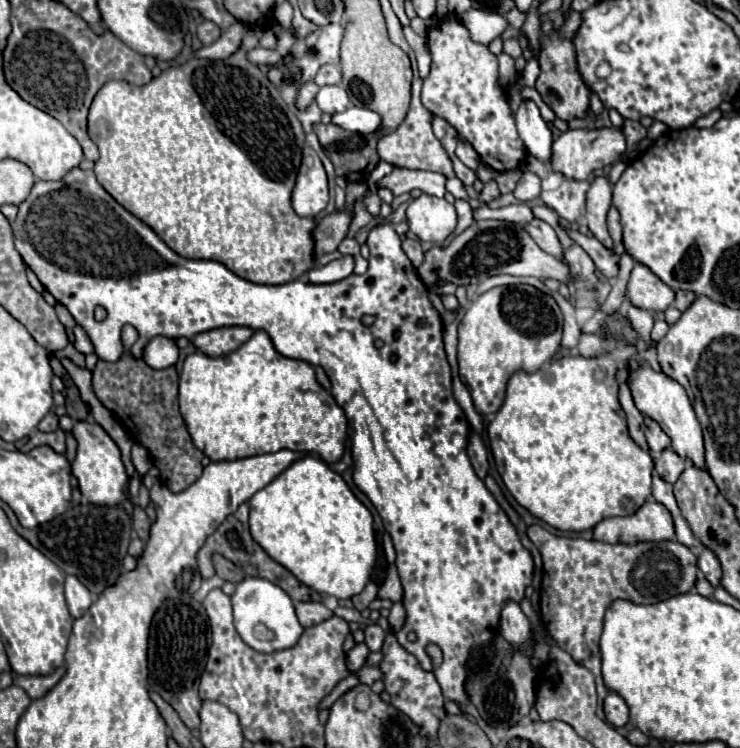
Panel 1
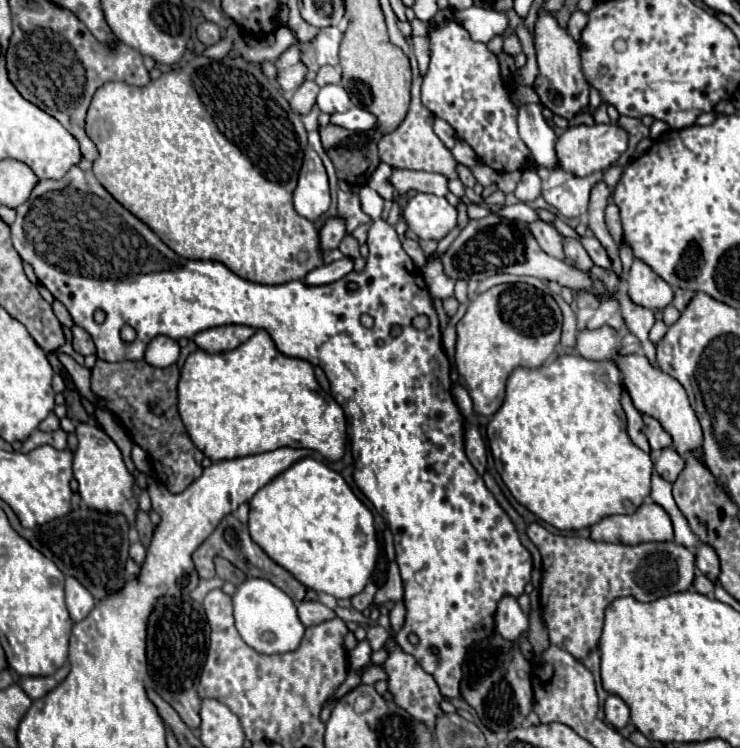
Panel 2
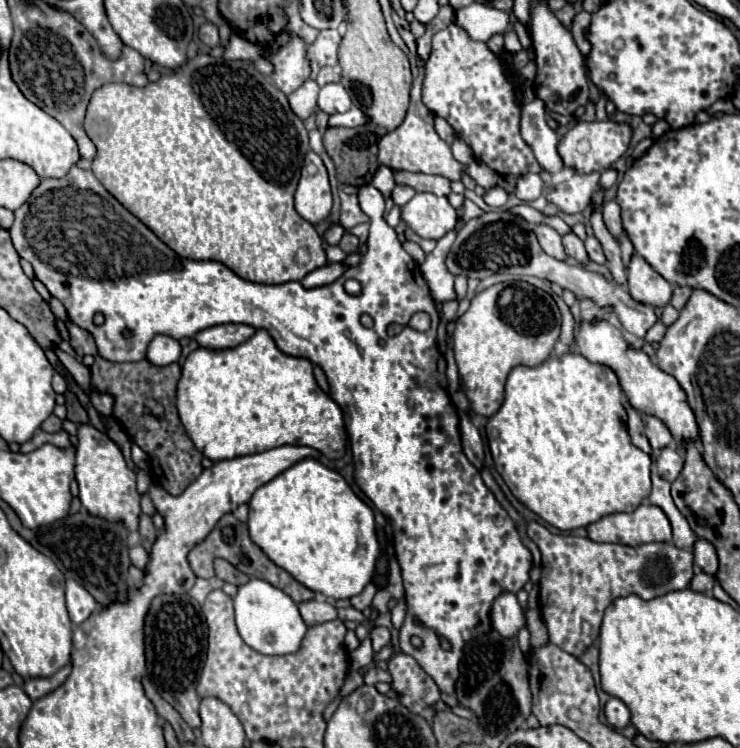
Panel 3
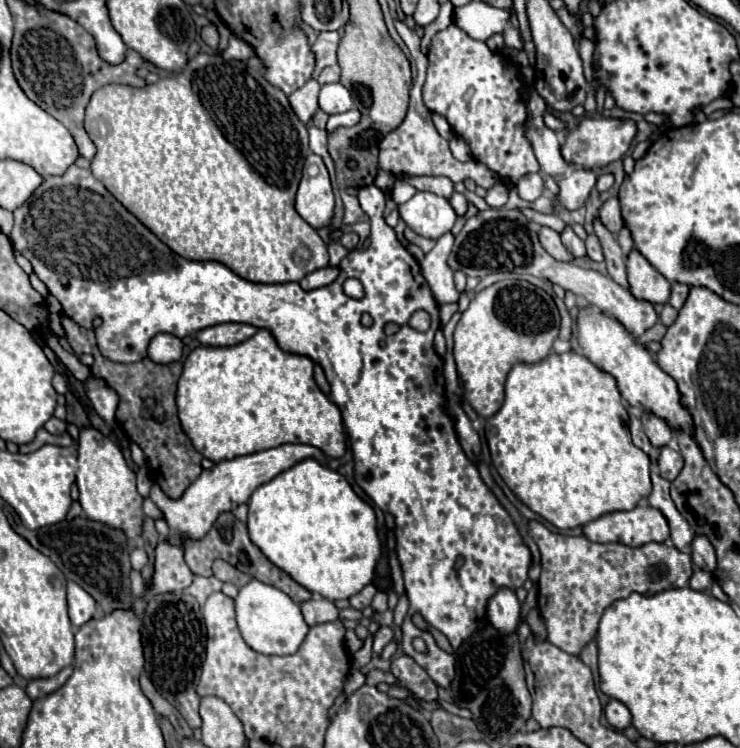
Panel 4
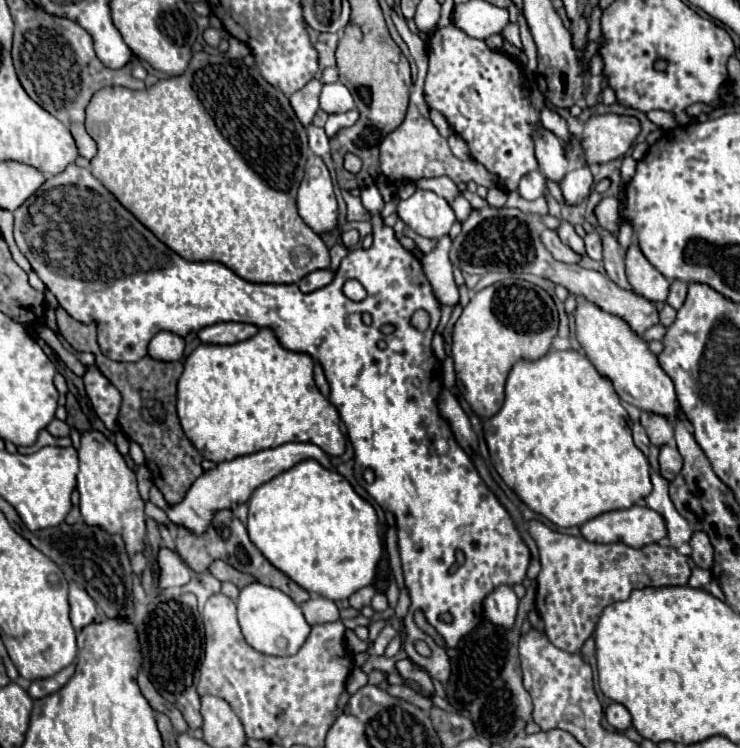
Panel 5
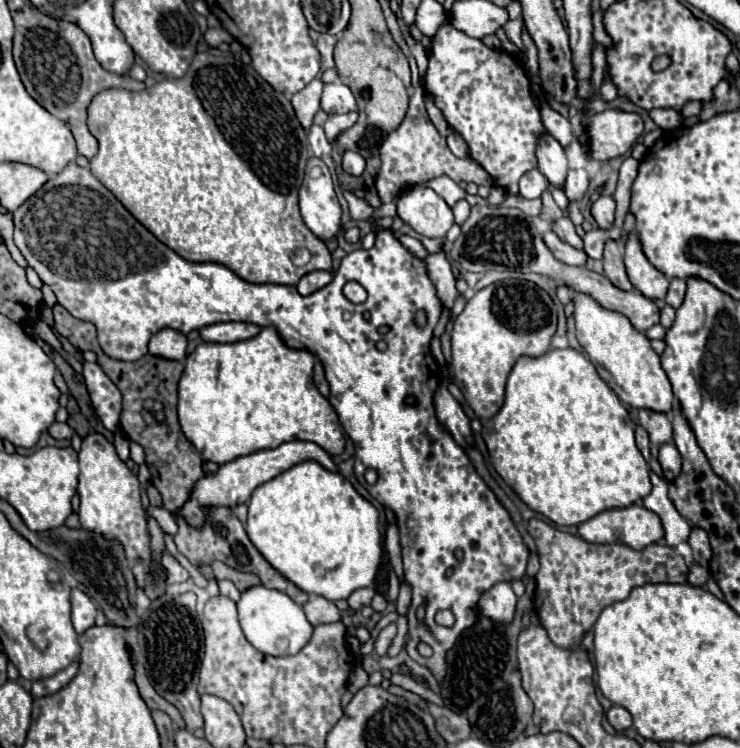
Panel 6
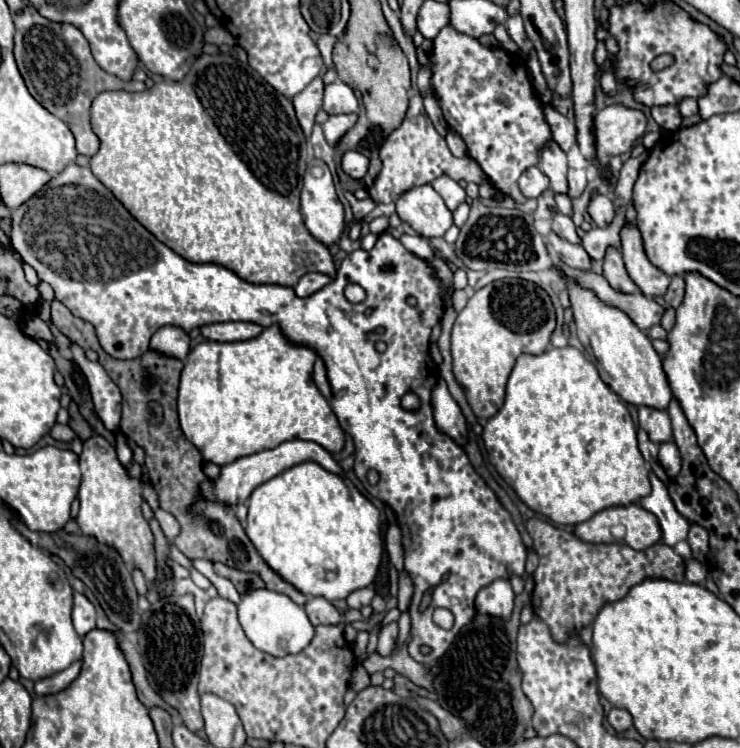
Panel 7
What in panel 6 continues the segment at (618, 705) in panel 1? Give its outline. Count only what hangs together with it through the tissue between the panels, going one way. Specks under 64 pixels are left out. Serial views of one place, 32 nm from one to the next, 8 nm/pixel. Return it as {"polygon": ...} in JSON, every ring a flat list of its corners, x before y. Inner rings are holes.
{"polygon":[[612,706,612,708,606,712,606,718,608,718,608,722,614,726,616,732,624,732,624,730,628,730,628,728,632,726,632,716,630,716,630,712,628,712,626,708,622,708,622,706]]}

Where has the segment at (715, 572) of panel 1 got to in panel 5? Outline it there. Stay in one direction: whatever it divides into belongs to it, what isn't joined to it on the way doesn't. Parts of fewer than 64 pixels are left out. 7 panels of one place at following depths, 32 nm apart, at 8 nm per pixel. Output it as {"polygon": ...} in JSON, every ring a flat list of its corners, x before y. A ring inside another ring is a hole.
{"polygon":[[694,532,692,540,690,540,690,546,692,546,692,560,698,568,704,568,704,570,712,570,714,566,714,552,712,552,712,544,708,540,708,536,704,536,704,532]]}

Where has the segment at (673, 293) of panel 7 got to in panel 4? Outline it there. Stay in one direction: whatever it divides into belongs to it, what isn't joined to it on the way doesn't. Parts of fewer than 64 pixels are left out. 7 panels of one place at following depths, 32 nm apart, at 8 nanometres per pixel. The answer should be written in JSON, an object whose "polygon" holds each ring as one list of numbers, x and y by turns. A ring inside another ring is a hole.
{"polygon":[[674,284,672,286,672,294,670,294,670,304,676,308,676,310,680,310,682,306,684,306,684,302,686,302,686,298,688,298,688,292,690,292,690,288,686,286,686,284]]}

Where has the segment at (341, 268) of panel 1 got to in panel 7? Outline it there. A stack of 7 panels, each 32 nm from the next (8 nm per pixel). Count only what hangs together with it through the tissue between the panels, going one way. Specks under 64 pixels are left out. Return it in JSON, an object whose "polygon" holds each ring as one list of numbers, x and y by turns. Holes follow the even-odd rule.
{"polygon":[[312,272,312,274,304,274,300,278,300,282,296,284,296,294,300,298,306,298,310,294,314,294,316,290,324,288,332,278,328,274,322,274,322,272]]}

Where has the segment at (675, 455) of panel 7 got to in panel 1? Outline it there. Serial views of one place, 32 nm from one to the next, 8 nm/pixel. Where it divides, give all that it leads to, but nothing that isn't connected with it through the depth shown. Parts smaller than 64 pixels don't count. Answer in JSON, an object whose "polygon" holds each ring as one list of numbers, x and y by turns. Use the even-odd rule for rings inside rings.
{"polygon":[[666,448,662,456,656,460,656,472,660,474,660,478,668,480,670,484,674,484,680,478,680,472,684,472,684,466,686,462,672,448]]}

